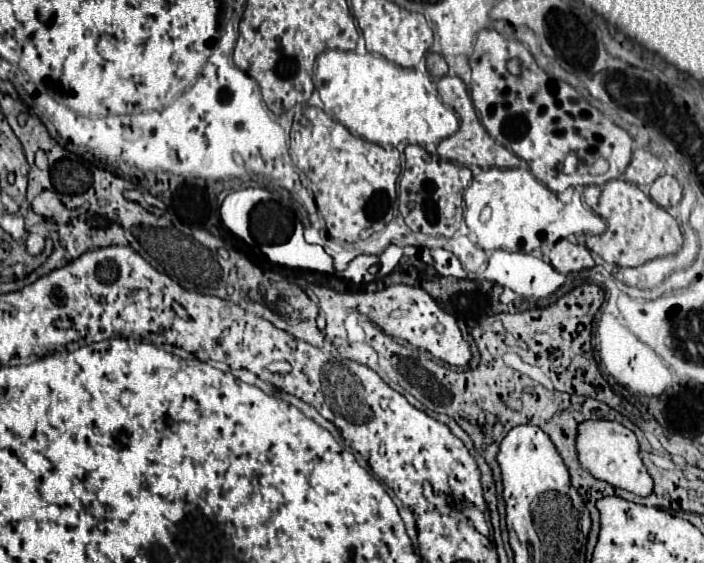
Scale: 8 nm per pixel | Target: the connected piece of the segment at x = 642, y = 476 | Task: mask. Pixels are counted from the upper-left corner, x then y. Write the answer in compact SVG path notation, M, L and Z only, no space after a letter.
M597 420L597 422L583 422L579 426L579 436L577 436L577 454L579 462L583 468L589 468L589 472L599 478L609 482L611 486L629 490L639 496L647 496L653 490L653 480L647 474L641 456L639 456L639 442L631 430L617 422L607 422L607 420Z

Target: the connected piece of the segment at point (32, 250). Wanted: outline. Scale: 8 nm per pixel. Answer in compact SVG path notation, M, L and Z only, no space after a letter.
M29 232L27 240L25 240L25 246L27 246L29 254L39 254L43 250L43 246L45 246L45 238L35 234L35 232Z

